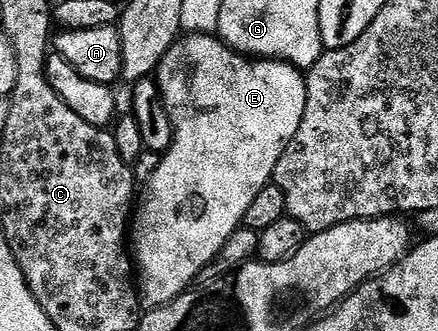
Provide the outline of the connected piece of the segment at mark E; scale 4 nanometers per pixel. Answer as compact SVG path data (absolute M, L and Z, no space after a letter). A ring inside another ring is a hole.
M189 34L181 38L168 50L166 57L160 62L158 68L158 82L160 92L164 98L164 104L168 110L168 116L172 122L173 136L172 143L168 150L163 152L158 169L146 180L145 189L138 199L138 206L134 211L134 222L130 227L130 247L134 252L134 263L138 268L138 294L140 302L145 308L165 307L172 303L177 297L183 295L197 282L200 270L207 268L215 259L217 253L230 241L233 233L240 230L246 211L254 202L254 197L262 193L262 189L267 183L273 182L276 166L294 133L302 125L302 117L306 113L306 97L308 96L308 81L305 72L301 68L294 67L290 63L285 63L283 59L262 59L259 57L249 58L240 54L239 51L232 50L223 39L215 34Z

